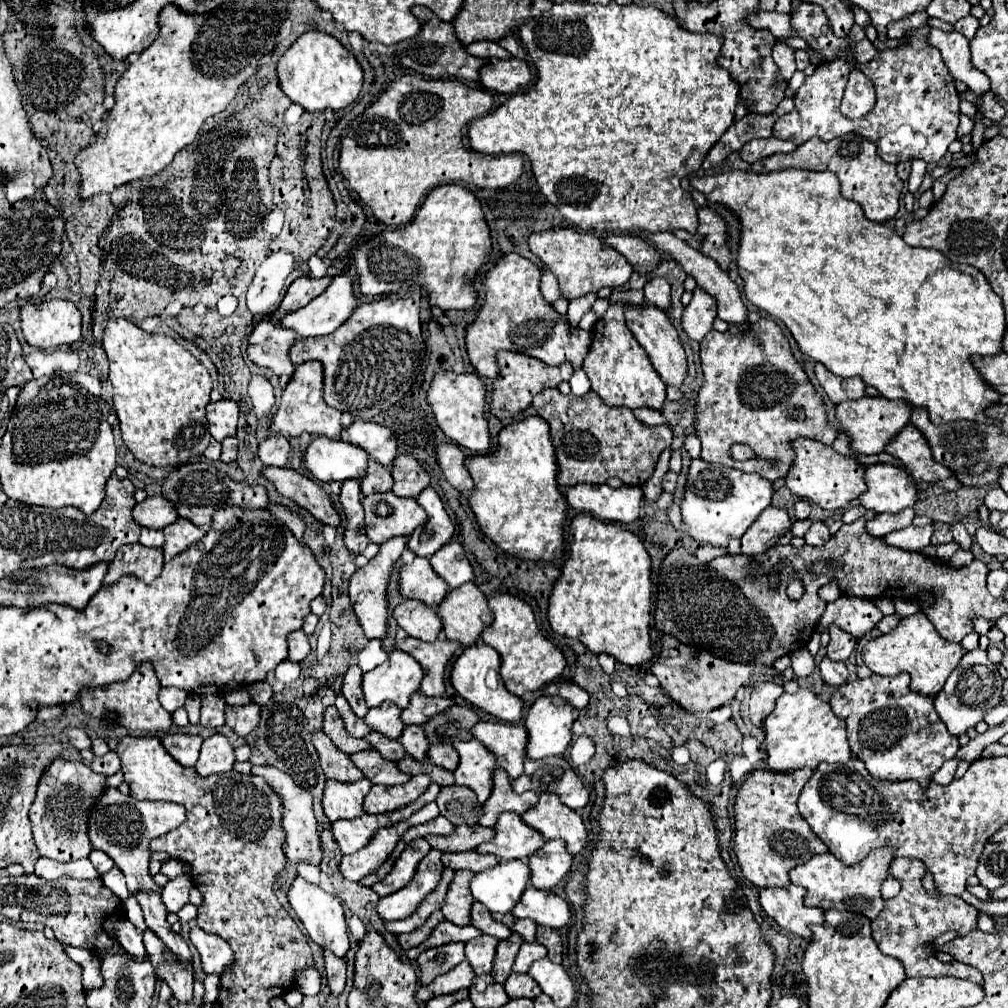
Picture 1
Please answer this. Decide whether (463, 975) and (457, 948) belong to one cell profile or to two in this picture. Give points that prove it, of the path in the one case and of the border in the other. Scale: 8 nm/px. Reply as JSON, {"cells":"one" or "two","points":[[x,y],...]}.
{"cells":"two","points":[[422,985],[428,985],[435,977],[444,975],[455,965],[466,960]]}

